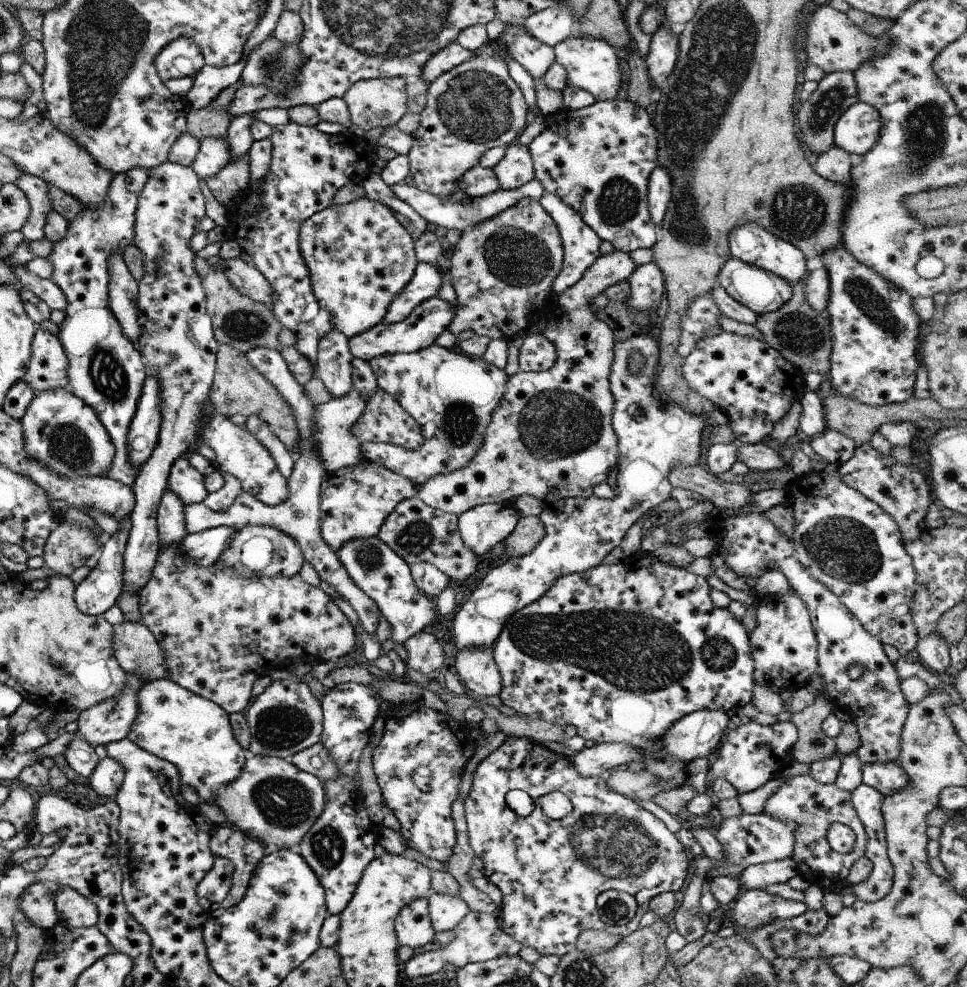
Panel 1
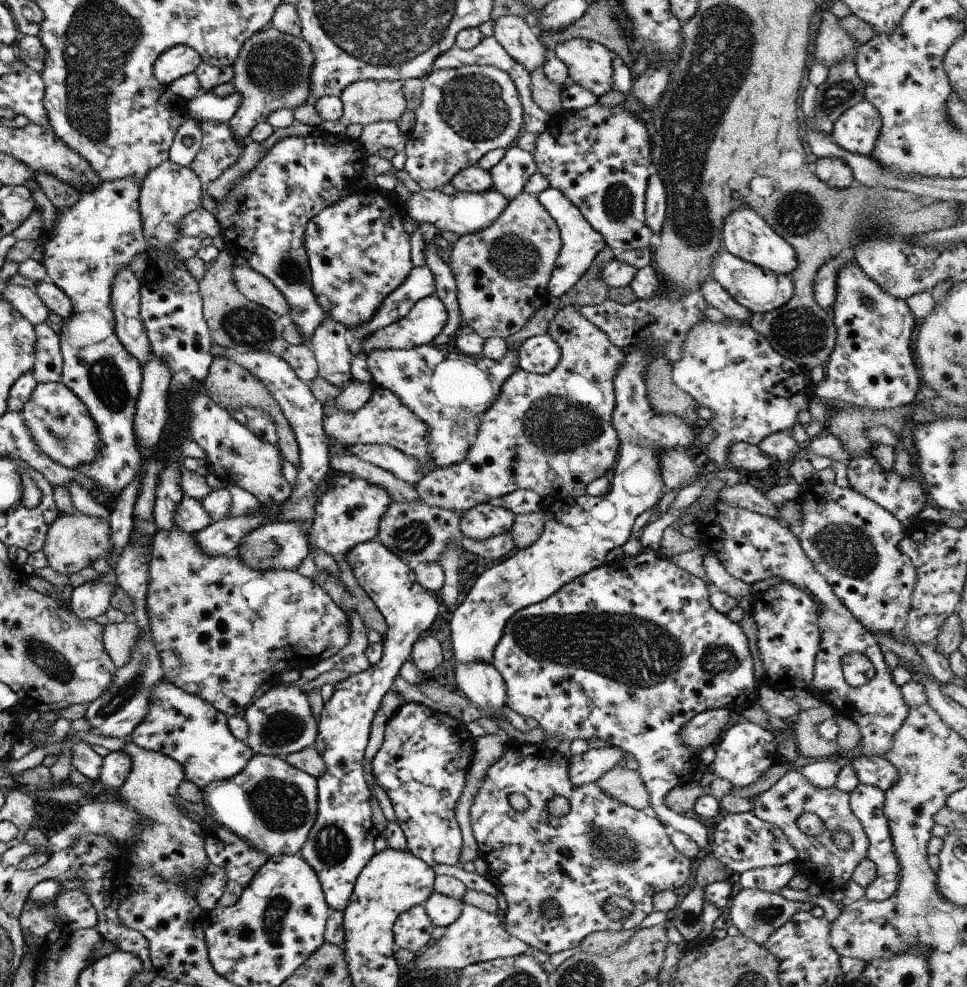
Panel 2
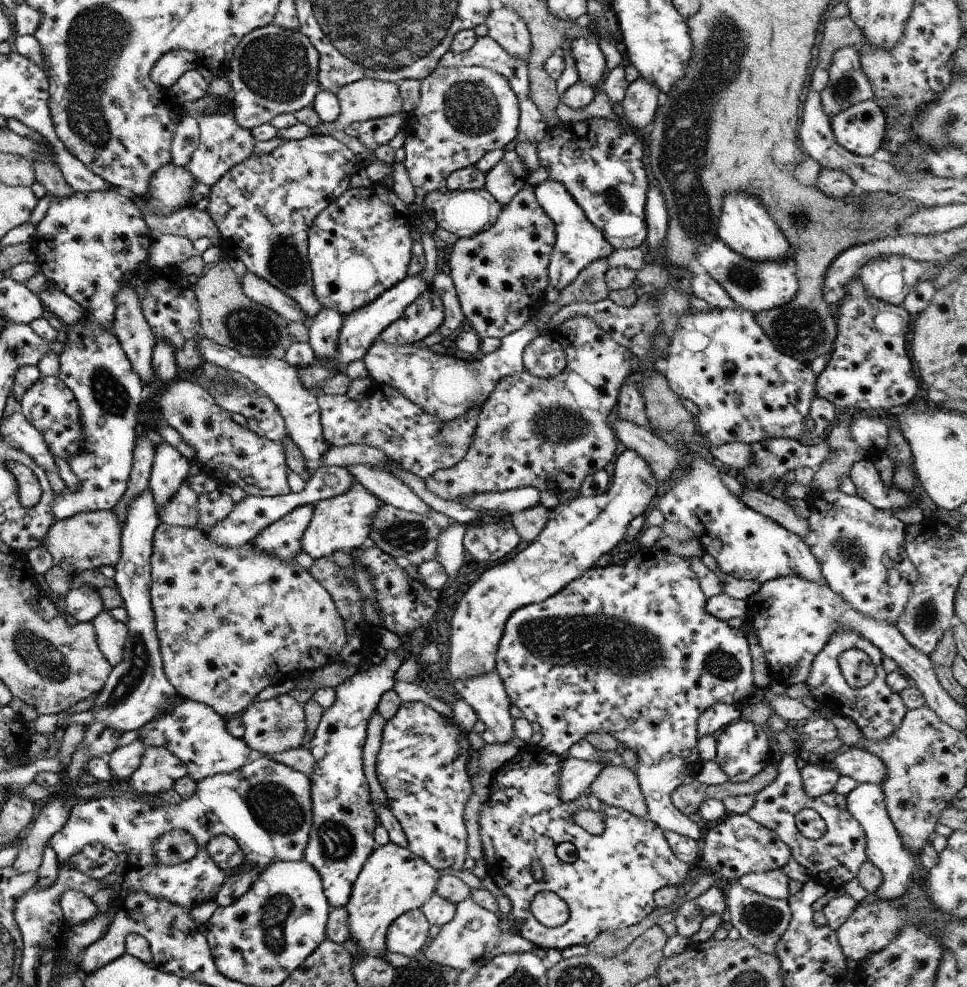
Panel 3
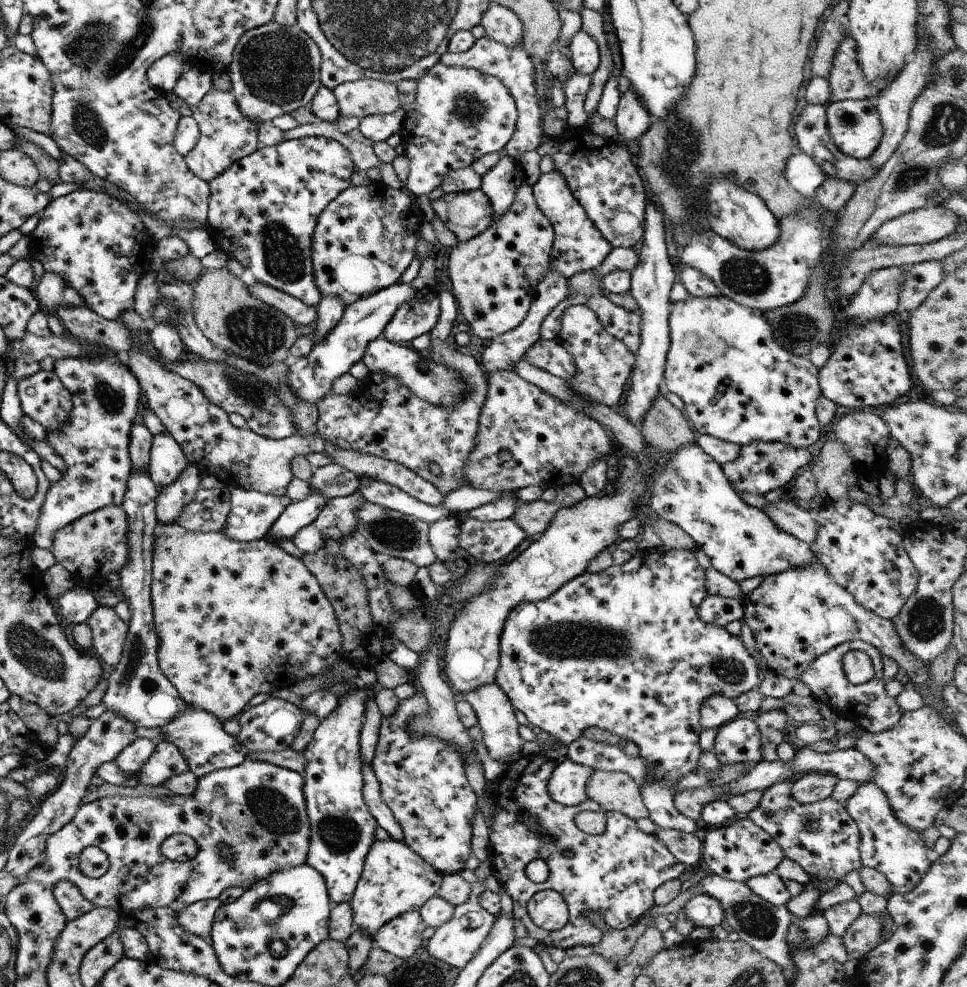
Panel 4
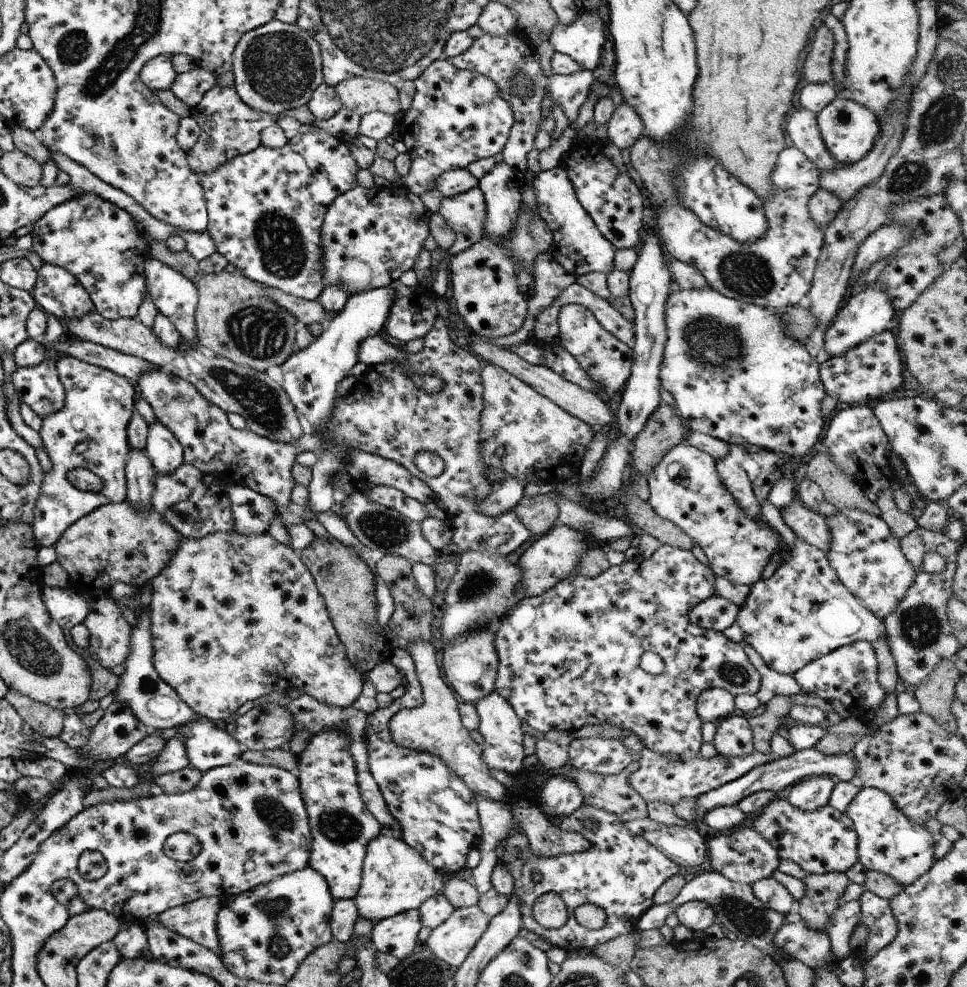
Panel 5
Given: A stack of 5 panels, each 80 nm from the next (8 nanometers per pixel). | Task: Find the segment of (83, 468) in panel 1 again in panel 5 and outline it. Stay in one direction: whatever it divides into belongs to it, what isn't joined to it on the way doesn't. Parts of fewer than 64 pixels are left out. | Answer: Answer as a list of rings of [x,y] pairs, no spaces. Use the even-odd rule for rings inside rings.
[[[43,360],[34,367],[16,367],[10,374],[21,406],[29,407],[42,419],[64,405],[64,388],[59,382],[54,360]]]

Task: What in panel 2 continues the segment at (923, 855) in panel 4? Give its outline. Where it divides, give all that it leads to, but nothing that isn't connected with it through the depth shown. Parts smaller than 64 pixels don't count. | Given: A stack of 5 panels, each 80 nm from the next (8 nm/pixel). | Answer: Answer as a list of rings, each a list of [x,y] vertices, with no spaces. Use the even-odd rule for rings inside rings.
[[[859,783],[848,793],[848,803],[853,814],[861,823],[863,832],[868,838],[866,857],[876,866],[876,877],[864,888],[863,898],[868,901],[882,901],[889,898],[894,892],[898,881],[899,865],[892,851],[892,840],[884,817],[882,806],[884,792],[874,786]]]

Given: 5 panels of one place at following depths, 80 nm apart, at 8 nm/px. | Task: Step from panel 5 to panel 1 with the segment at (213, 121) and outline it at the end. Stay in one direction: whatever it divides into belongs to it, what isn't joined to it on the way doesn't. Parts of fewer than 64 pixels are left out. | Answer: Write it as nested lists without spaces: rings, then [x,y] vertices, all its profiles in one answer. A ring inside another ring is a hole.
[[[207,137],[198,146],[190,167],[199,179],[205,180],[219,172],[229,162],[230,156],[224,137]]]

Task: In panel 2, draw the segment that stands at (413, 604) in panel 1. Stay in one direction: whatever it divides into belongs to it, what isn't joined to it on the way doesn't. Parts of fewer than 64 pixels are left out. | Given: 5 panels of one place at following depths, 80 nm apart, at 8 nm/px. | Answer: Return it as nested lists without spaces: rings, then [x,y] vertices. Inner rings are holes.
[[[365,541],[353,545],[342,558],[349,565],[357,584],[365,591],[375,608],[383,616],[387,630],[381,641],[382,655],[379,662],[371,665],[367,670],[349,675],[345,680],[333,685],[331,696],[322,703],[317,720],[317,736],[312,744],[321,755],[325,773],[316,778],[316,817],[297,854],[314,870],[325,902],[333,911],[342,911],[347,906],[357,875],[375,854],[373,841],[379,835],[370,817],[371,809],[368,801],[370,790],[362,775],[363,750],[367,744],[371,720],[380,708],[383,695],[392,689],[392,682],[399,672],[399,667],[405,659],[409,659],[411,645],[419,636],[427,633],[429,625],[439,614],[438,598],[423,590],[415,581],[416,578],[411,569],[380,542]]]

